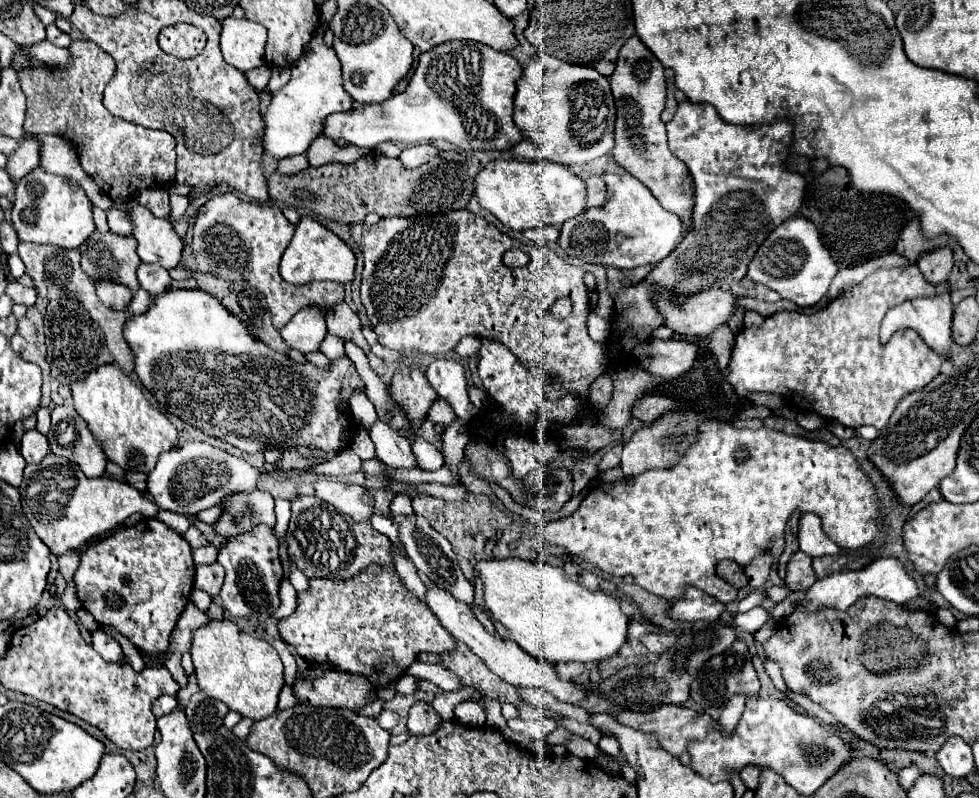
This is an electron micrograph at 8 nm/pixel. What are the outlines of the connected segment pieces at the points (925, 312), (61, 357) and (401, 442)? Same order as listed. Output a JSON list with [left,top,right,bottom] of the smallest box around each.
[[881,292,953,354],[45,300,113,386],[369,420,415,468]]

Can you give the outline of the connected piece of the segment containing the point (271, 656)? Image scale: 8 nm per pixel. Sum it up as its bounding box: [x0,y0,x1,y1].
[191,620,285,720]

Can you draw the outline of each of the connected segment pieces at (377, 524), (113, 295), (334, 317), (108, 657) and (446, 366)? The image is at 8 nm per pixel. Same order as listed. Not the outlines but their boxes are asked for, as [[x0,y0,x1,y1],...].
[[369,514,403,550],[95,280,133,310],[327,304,371,354],[91,628,121,662],[425,358,481,422]]

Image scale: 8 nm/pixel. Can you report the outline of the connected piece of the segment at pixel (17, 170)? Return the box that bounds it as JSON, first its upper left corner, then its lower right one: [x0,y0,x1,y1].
[7,138,39,182]

